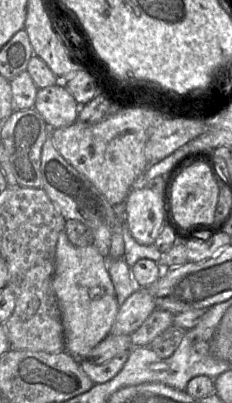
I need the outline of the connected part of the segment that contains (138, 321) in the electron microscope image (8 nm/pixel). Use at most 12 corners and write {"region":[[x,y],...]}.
{"region":[[147,288],[119,306],[109,334],[131,335],[156,310]]}

